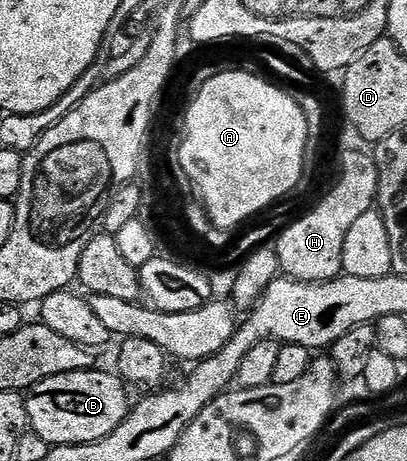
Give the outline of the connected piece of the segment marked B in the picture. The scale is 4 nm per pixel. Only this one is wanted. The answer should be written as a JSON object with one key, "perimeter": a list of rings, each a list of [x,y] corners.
{"perimeter":[[[114,371],[70,372],[45,378],[26,393],[27,423],[46,444],[92,444],[117,430],[129,411],[128,385]]]}

